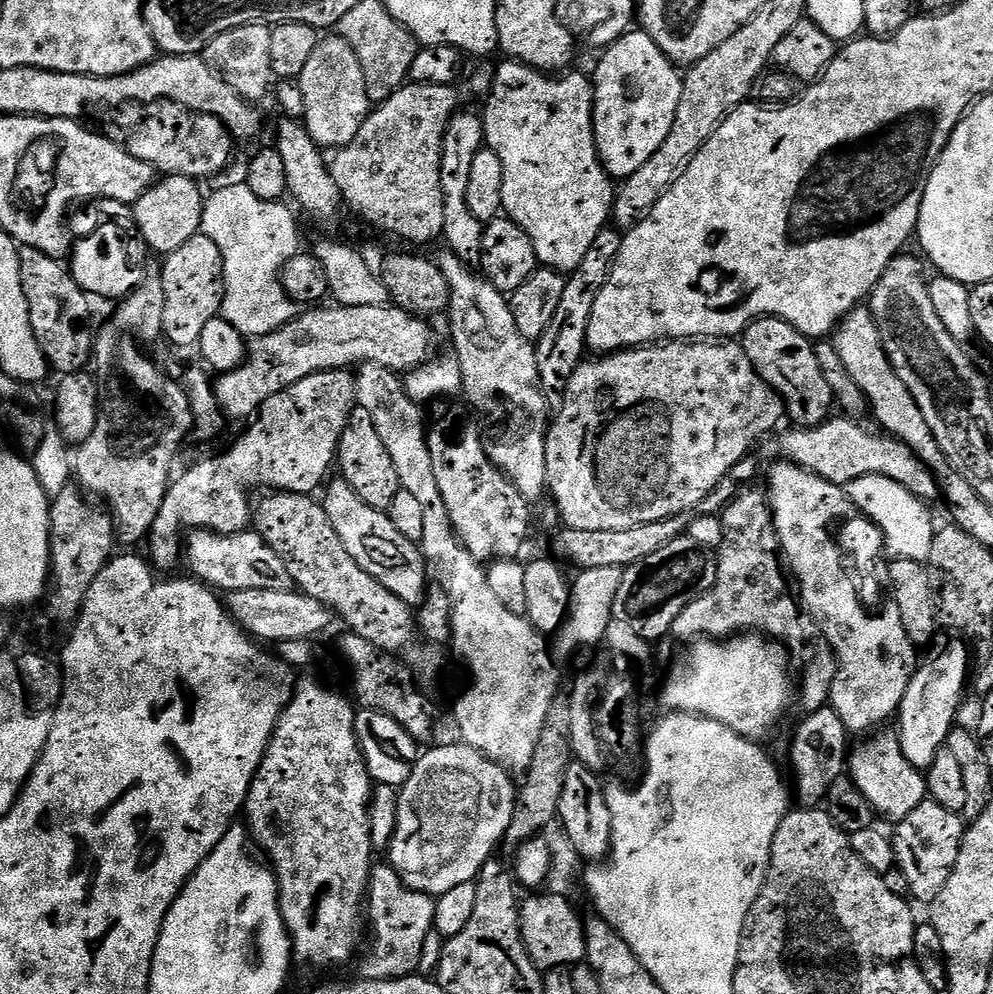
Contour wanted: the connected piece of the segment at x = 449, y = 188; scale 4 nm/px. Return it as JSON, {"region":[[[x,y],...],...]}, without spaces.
{"region":[[[457,111],[452,121],[446,126],[442,142],[442,162],[440,163],[440,181],[442,182],[442,237],[447,251],[453,252],[462,262],[476,266],[482,254],[482,234],[485,221],[479,220],[470,212],[470,202],[466,200],[469,193],[470,173],[474,167],[474,157],[486,146],[484,138],[484,121],[472,112]]]}

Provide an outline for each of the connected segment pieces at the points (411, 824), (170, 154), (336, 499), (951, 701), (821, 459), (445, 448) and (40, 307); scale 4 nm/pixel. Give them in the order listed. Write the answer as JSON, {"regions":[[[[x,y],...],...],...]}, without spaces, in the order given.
{"regions":[[[[455,742],[456,744],[444,744],[441,748],[429,747],[427,751],[417,760],[415,766],[412,767],[410,778],[399,789],[400,794],[400,813],[398,814],[398,822],[394,830],[394,838],[392,839],[392,847],[387,849],[386,860],[392,865],[392,869],[402,878],[402,882],[408,888],[413,888],[419,892],[425,892],[428,896],[438,898],[442,894],[446,894],[446,890],[454,890],[454,886],[462,886],[463,884],[471,884],[479,876],[482,866],[487,860],[493,859],[492,852],[503,841],[506,830],[510,826],[510,818],[516,809],[516,798],[518,795],[517,785],[512,785],[513,777],[510,775],[509,769],[504,765],[491,760],[489,756],[484,756],[468,744],[463,742]]],[[[155,100],[152,104],[124,102],[115,111],[117,111],[116,117],[109,122],[106,135],[111,140],[115,140],[117,144],[121,144],[127,152],[134,154],[134,158],[152,165],[157,173],[193,178],[216,176],[232,160],[234,137],[223,122],[210,114],[183,108],[181,104],[176,104],[172,100]]],[[[336,478],[330,484],[327,485],[328,493],[322,496],[322,503],[342,546],[346,546],[346,554],[350,554],[362,570],[378,578],[378,582],[382,582],[391,593],[398,594],[398,598],[410,606],[419,606],[430,584],[430,568],[417,541],[406,538],[406,534],[394,526],[387,511],[362,502],[362,498],[358,498],[356,491],[342,478]]],[[[952,638],[945,652],[940,652],[929,664],[921,663],[912,676],[910,686],[900,703],[898,721],[900,749],[910,766],[926,770],[934,762],[934,754],[949,743],[952,723],[960,712],[964,700],[964,687],[968,684],[968,648],[963,639]]],[[[829,418],[813,428],[793,427],[780,440],[780,452],[785,461],[826,478],[826,482],[846,486],[862,476],[885,476],[910,494],[925,502],[939,501],[942,489],[936,475],[895,436],[871,432],[856,418]]],[[[467,403],[452,404],[449,408],[440,408],[436,412],[436,425],[427,429],[428,449],[430,450],[430,462],[434,462],[434,479],[438,481],[438,490],[442,490],[442,500],[446,502],[446,510],[450,510],[450,520],[456,528],[456,537],[464,543],[464,548],[470,550],[472,557],[481,562],[491,562],[494,560],[511,560],[519,557],[520,551],[524,548],[524,539],[528,536],[528,527],[532,524],[532,508],[527,496],[521,494],[518,486],[512,484],[511,478],[488,457],[484,449],[484,438],[482,435],[482,424],[479,419],[470,411]]],[[[20,248],[20,277],[22,278],[22,290],[26,294],[26,302],[30,306],[30,326],[34,326],[34,338],[38,338],[38,346],[42,354],[48,359],[49,369],[53,373],[71,374],[82,372],[89,367],[94,356],[94,328],[88,325],[88,319],[92,312],[88,309],[90,297],[78,286],[71,271],[64,268],[59,259],[54,256],[42,254],[42,250],[33,248]]]]}

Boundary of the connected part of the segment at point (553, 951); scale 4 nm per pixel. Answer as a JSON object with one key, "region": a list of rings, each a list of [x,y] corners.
{"region":[[[567,895],[532,896],[520,906],[520,933],[530,958],[541,970],[575,966],[587,957],[584,920]]]}

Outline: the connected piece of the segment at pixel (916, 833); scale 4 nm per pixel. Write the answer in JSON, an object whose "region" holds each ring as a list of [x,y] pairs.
{"region":[[[930,798],[918,805],[906,818],[895,825],[892,845],[896,851],[896,867],[902,870],[909,882],[909,893],[913,901],[921,900],[924,906],[931,905],[958,862],[958,850],[964,841],[966,820],[959,812],[952,812],[946,806]]]}

